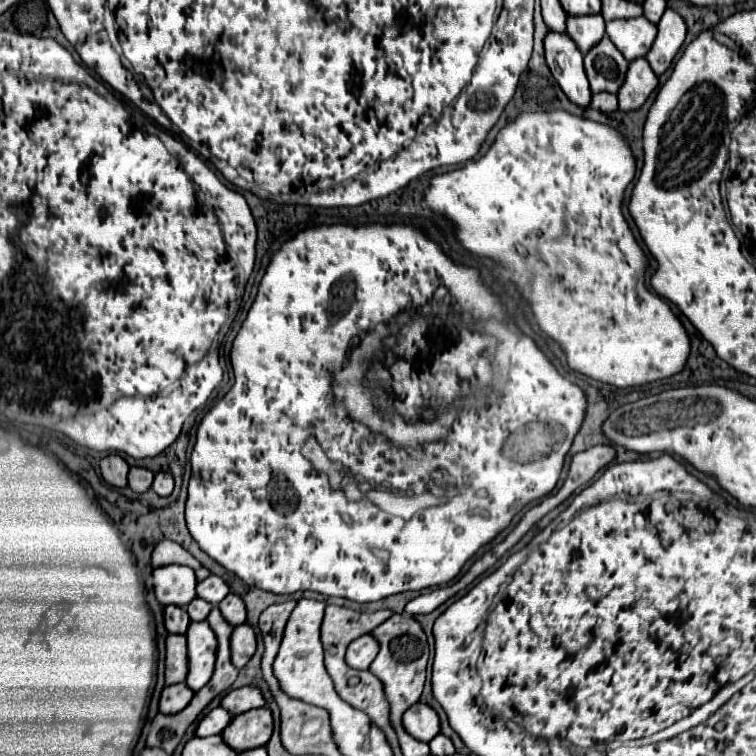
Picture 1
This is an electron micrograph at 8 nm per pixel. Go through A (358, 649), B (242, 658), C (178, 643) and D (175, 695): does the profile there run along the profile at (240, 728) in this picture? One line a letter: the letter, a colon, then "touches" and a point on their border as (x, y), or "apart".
A: apart
B: apart
C: apart
D: apart

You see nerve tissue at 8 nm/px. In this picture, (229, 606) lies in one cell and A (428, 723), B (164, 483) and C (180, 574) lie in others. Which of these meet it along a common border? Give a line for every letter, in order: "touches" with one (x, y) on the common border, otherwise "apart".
A: apart
B: apart
C: apart

